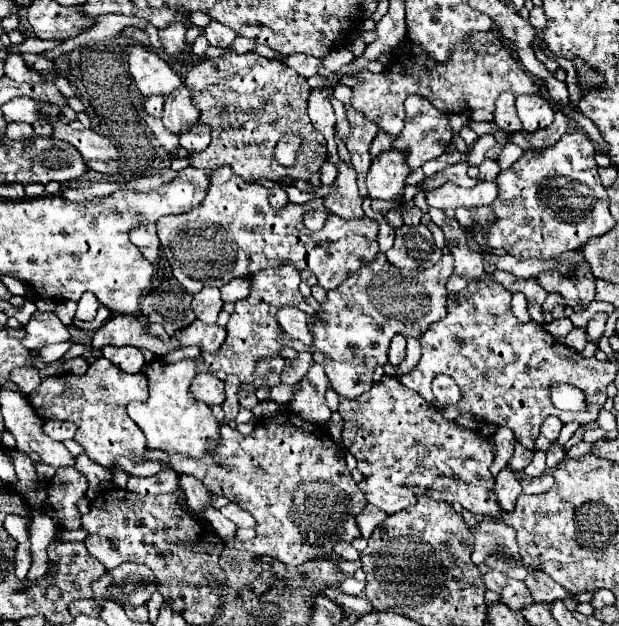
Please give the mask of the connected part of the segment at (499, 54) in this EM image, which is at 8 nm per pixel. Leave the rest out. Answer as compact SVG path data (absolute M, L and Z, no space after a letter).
M496 31L472 35L466 45L458 45L452 51L446 63L436 63L424 55L426 53L418 47L402 43L396 53L390 55L386 71L378 75L368 69L354 71L360 83L352 89L352 107L374 121L380 131L396 137L404 127L404 99L416 95L416 85L420 85L420 97L430 99L432 105L444 113L470 113L472 109L486 109L492 113L496 99L506 91L514 95L540 93L540 85L522 69L514 53L506 47L504 37Z

